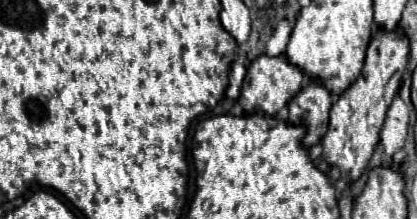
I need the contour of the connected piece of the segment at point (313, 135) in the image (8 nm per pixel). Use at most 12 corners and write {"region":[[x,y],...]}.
{"region":[[311,79],[289,101],[289,123],[307,127],[305,147],[325,135],[331,93]]}

